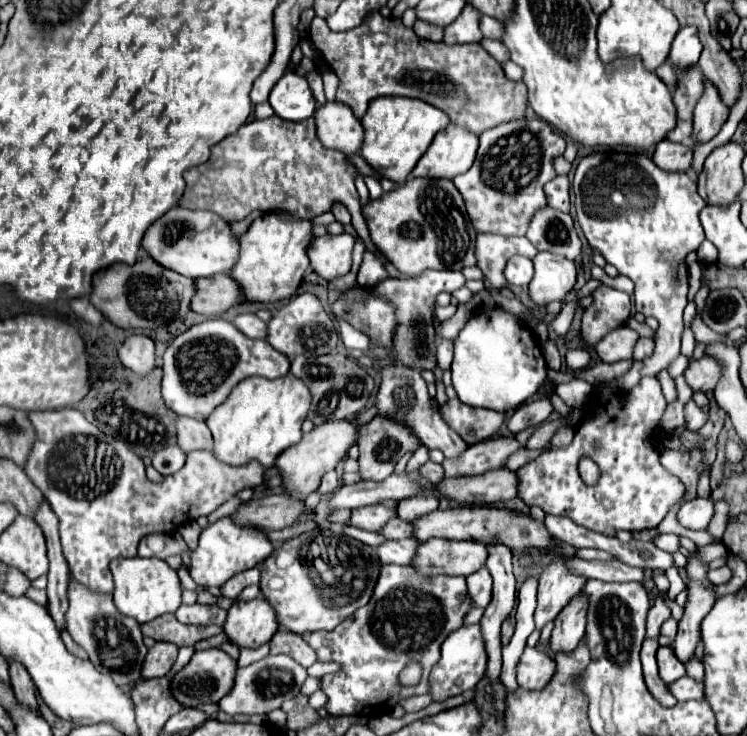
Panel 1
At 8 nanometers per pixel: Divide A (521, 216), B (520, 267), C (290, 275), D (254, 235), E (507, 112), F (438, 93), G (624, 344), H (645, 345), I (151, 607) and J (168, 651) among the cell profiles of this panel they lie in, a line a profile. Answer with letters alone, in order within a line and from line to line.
A
B
C D
E F
G
H
I
J

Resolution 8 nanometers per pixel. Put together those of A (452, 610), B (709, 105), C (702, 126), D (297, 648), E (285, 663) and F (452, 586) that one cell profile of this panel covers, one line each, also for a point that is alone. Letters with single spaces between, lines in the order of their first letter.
A F
B C
D
E

